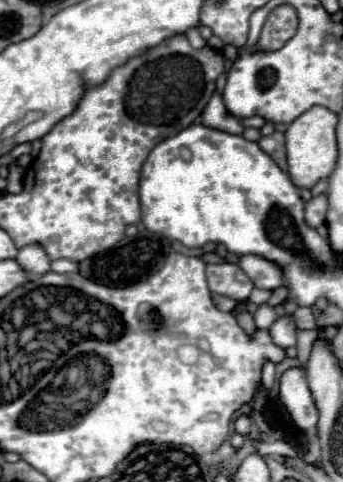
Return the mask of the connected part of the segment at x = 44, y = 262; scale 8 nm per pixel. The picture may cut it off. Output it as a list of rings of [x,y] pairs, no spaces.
[[[28,244],[28,246],[20,248],[16,260],[30,274],[46,274],[50,270],[50,258],[44,252],[44,248],[38,244]]]

